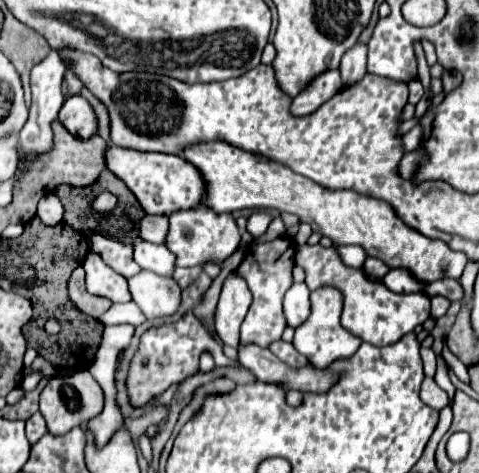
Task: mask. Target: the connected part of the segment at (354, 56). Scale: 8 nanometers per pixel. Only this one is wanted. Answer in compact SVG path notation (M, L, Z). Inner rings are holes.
M357 42L353 48L349 48L343 58L341 58L341 78L343 78L343 86L349 86L351 82L357 82L359 78L365 76L367 72L367 46Z

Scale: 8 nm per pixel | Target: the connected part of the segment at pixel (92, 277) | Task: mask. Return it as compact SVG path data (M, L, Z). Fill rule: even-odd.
M87 256L83 262L87 272L87 290L97 296L105 296L113 302L127 302L129 298L129 284L127 280L111 270L99 256Z

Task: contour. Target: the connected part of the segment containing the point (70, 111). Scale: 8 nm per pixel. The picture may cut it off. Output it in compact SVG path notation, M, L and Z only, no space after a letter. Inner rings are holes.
M79 94L65 100L59 112L59 120L77 138L89 140L93 134L97 134L97 114L93 106Z

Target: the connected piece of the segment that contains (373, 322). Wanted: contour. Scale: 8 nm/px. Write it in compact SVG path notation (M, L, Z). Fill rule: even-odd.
M304 244L295 252L295 262L305 270L305 283L312 292L321 284L333 284L339 288L345 296L343 304L343 316L341 324L347 328L353 336L361 338L363 342L375 344L379 348L399 342L407 332L415 330L419 324L423 324L429 318L431 302L425 294L395 294L391 292L382 281L372 280L362 268L352 268L342 262L335 246L323 248L321 244L309 246Z

